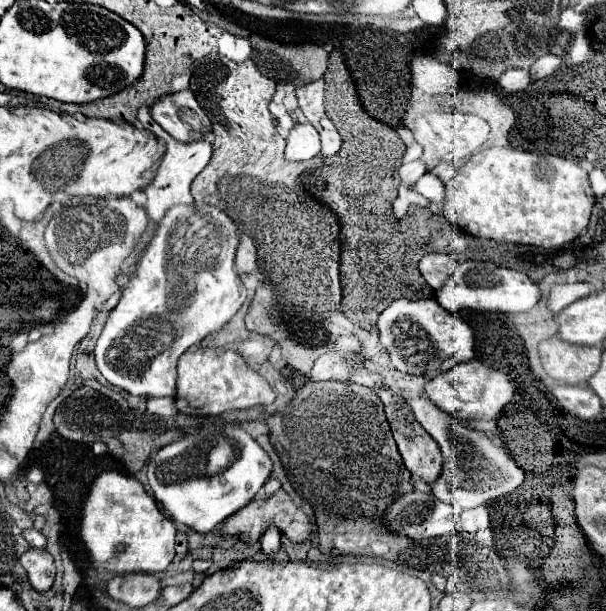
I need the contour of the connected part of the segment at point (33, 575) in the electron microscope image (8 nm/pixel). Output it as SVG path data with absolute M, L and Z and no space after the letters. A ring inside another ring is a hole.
M29 548L21 556L21 566L29 574L29 582L35 590L49 590L55 580L55 562L53 556L43 548Z

